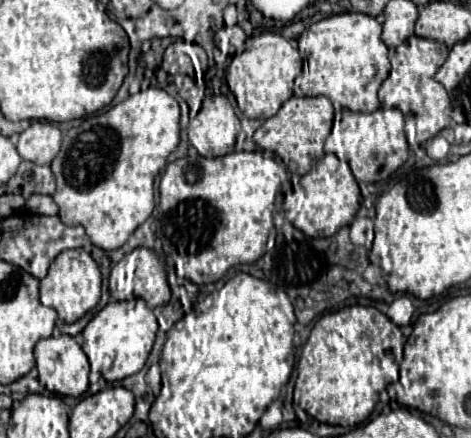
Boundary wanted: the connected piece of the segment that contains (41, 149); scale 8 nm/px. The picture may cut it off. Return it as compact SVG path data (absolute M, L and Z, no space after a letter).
M33 121L29 129L19 135L17 151L25 161L49 165L61 147L61 131L51 123Z

